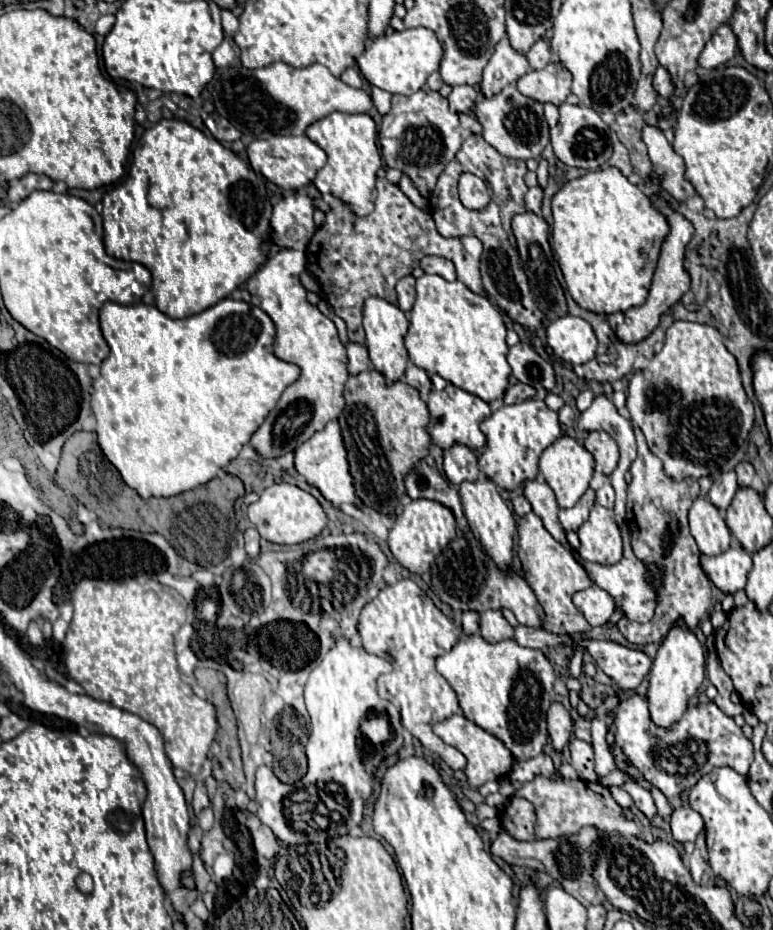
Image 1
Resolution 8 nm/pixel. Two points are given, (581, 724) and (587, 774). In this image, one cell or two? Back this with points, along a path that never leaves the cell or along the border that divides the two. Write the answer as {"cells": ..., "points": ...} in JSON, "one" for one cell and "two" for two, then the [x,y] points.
{"cells":"two","points":[[573,735],[577,737],[579,740],[584,740],[585,742],[592,744]]}

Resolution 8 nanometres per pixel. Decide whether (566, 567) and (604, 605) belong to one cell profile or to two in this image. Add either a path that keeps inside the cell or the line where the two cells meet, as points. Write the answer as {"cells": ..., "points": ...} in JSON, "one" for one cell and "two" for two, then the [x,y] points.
{"cells":"two","points":[[592,627],[587,622],[585,616],[581,614],[581,611],[573,604],[572,597],[578,591],[587,590],[594,583]]}

